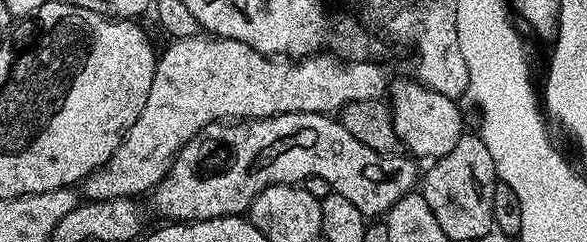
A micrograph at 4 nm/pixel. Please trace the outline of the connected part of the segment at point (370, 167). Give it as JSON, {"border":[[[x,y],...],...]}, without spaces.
{"border":[[[281,114],[275,118],[252,118],[210,122],[174,157],[162,181],[154,187],[154,210],[162,220],[199,222],[213,218],[232,218],[247,213],[254,197],[269,186],[302,184],[310,176],[324,176],[333,193],[348,196],[356,208],[367,216],[385,215],[396,200],[411,193],[420,182],[419,163],[410,156],[372,152],[360,144],[337,117],[329,114]]]}

